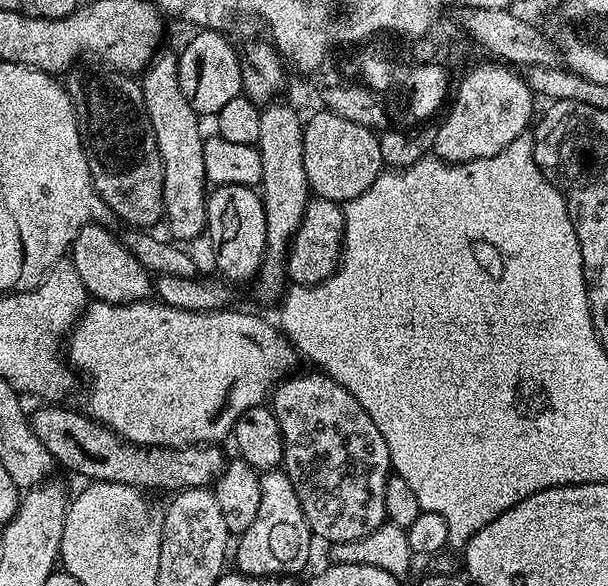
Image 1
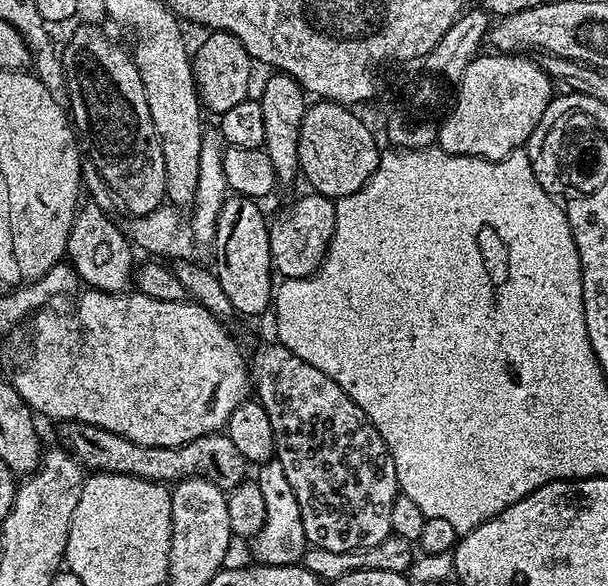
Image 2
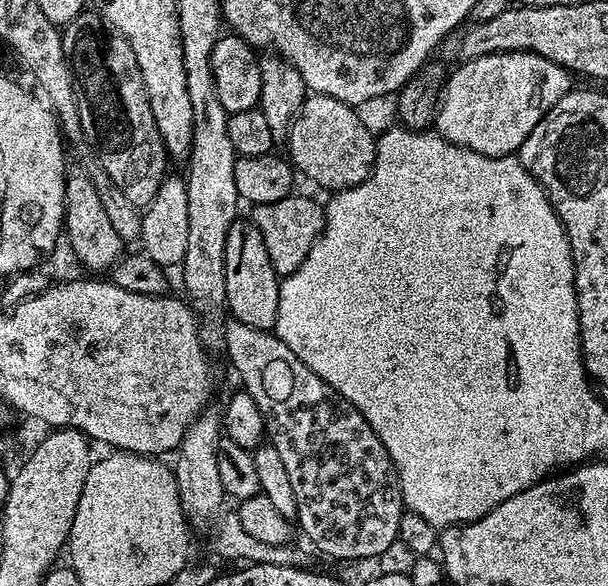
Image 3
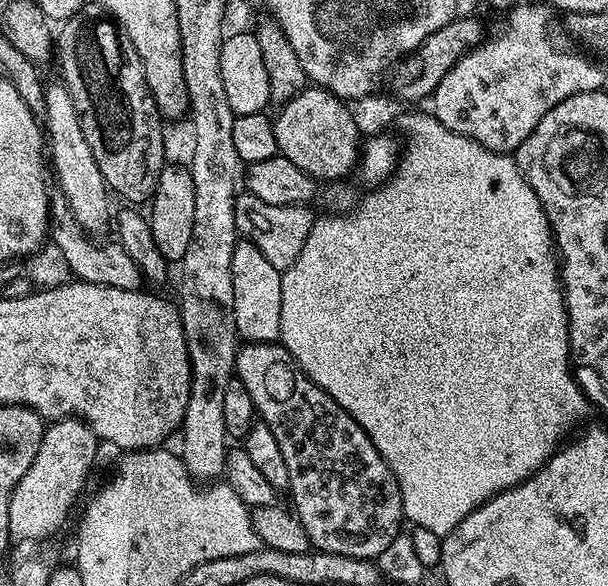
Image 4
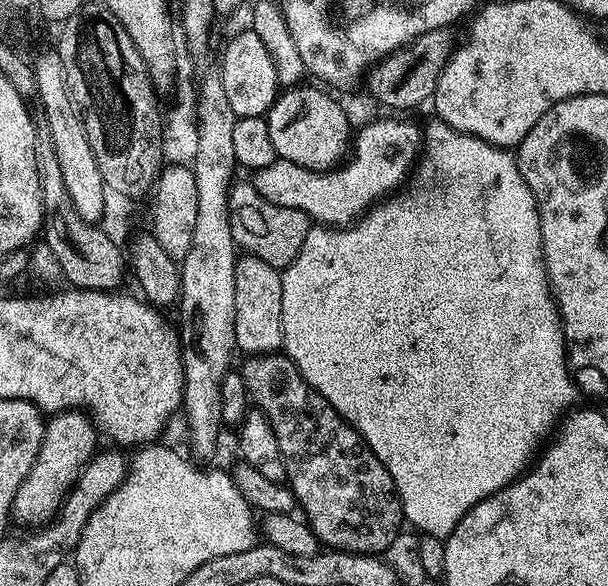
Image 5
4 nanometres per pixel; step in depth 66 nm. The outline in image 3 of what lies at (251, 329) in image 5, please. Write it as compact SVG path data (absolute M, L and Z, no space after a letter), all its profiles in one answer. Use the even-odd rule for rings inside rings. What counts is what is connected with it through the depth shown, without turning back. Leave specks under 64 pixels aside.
M237 218L226 234L226 308L231 319L251 328L275 329L278 314L278 290L281 277L277 276L266 251L262 234L248 218Z

